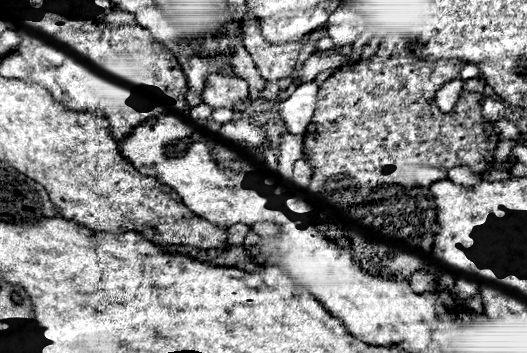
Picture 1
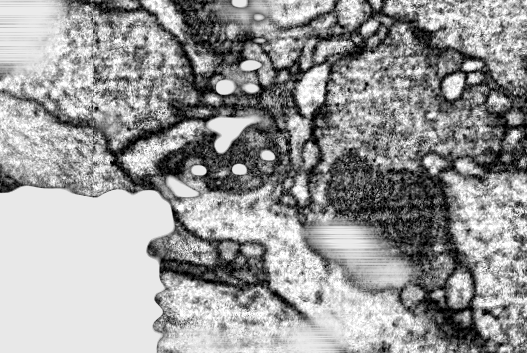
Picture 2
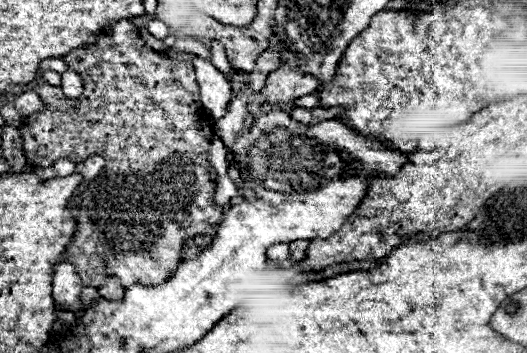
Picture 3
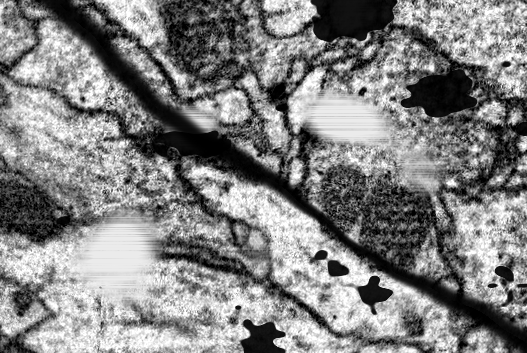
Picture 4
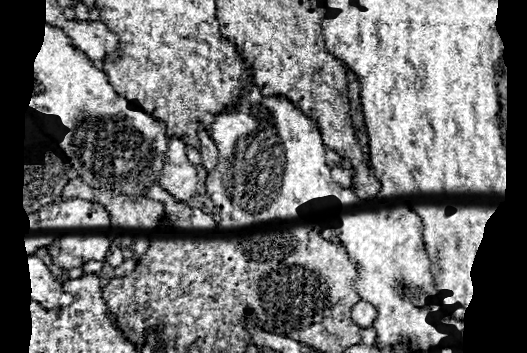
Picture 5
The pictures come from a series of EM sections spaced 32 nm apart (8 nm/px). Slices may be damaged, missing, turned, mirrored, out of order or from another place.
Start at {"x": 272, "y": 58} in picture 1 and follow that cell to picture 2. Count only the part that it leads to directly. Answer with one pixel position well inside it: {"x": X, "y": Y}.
{"x": 284, "y": 47}

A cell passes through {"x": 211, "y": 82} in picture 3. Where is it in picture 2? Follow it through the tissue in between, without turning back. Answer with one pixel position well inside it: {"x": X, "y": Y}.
{"x": 308, "y": 94}

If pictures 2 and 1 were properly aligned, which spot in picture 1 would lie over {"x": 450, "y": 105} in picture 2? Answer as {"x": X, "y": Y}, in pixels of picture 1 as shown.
{"x": 445, "y": 115}

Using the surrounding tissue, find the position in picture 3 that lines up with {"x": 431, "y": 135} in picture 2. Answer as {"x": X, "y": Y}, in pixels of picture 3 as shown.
{"x": 95, "y": 135}

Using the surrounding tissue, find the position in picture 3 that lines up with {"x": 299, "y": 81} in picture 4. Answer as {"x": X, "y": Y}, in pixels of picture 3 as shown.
{"x": 216, "y": 67}

